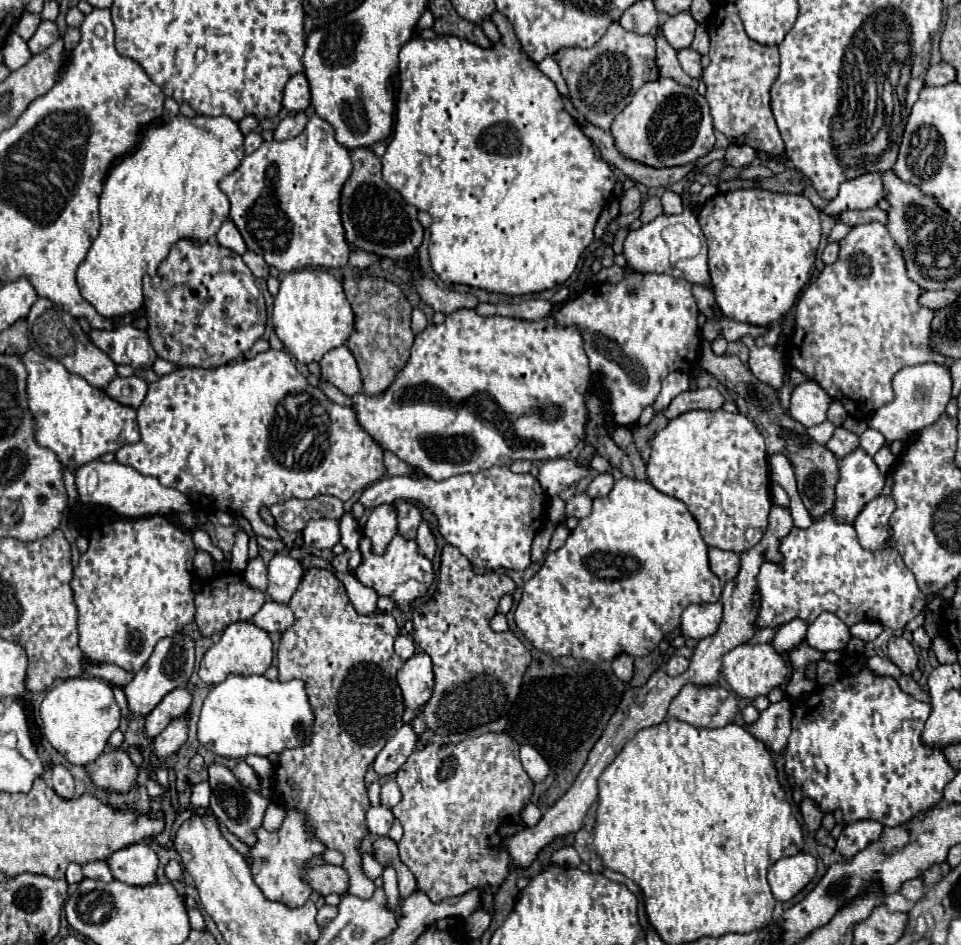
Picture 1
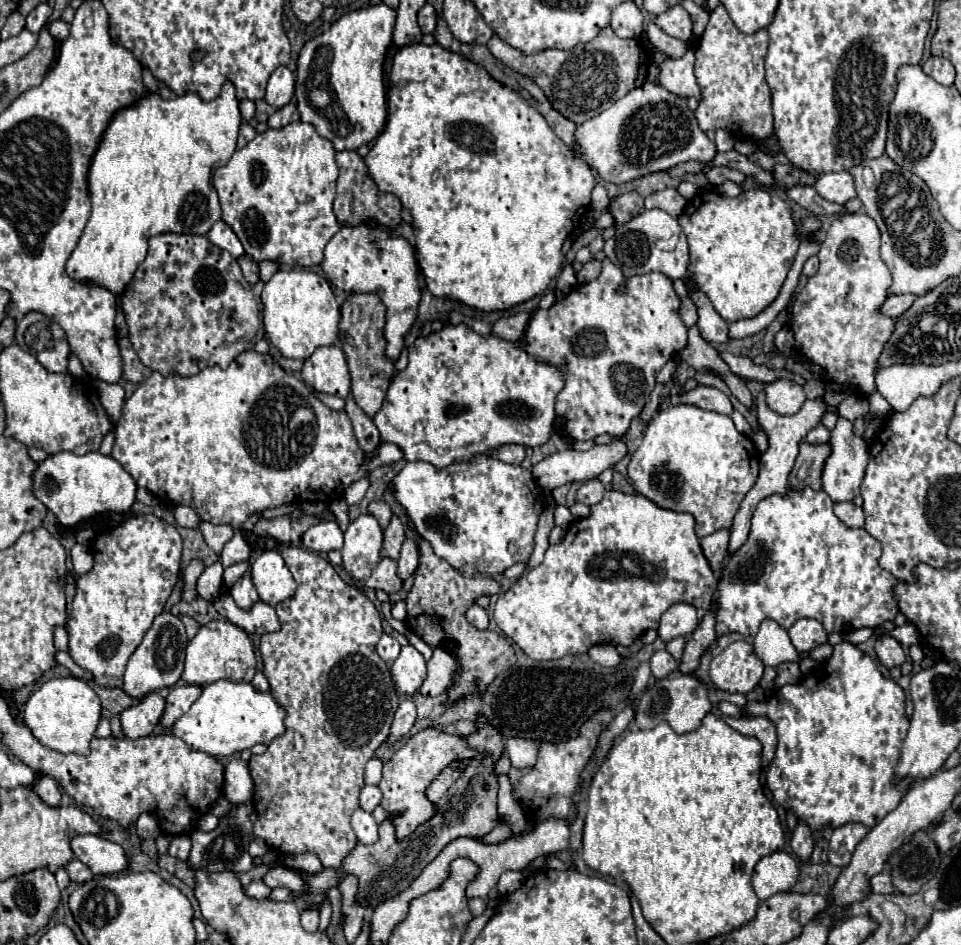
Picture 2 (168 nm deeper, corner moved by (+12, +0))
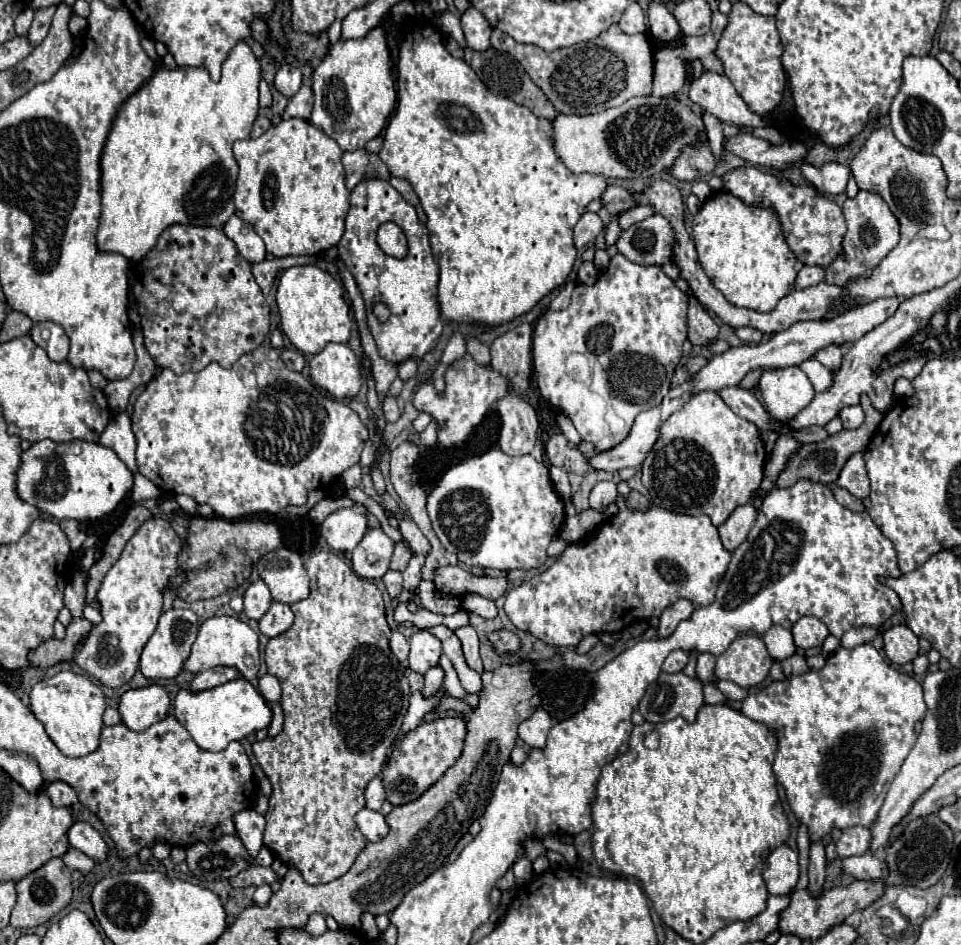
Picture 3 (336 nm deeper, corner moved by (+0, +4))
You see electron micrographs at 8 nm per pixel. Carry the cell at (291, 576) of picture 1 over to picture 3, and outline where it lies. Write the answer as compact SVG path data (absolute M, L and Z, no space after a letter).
M278 548L276 552L268 552L266 556L262 556L256 568L276 602L294 604L310 594L308 576L298 552Z

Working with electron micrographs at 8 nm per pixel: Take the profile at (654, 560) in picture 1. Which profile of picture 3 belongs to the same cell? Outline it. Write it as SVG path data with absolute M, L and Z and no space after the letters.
M618 496L616 504L620 506L620 512L604 522L588 542L568 544L562 556L546 572L522 582L506 594L504 610L516 628L534 634L550 646L568 648L576 646L588 634L616 632L632 620L660 616L660 612L678 598L686 598L694 602L694 606L712 604L732 554L722 546L718 528L710 518L706 514L674 514L658 506L650 506L648 512L632 512L626 508L622 496Z

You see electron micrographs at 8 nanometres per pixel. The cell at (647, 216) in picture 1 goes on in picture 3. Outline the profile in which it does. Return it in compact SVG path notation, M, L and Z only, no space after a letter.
M608 186L606 192L602 192L600 202L610 214L620 214L620 212L636 206L632 200L632 192L622 186Z

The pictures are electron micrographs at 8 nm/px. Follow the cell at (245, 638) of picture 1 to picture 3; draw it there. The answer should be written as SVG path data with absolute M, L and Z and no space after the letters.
M214 616L214 618L204 620L198 632L198 638L192 644L192 652L184 662L184 668L192 674L200 674L214 666L234 666L240 672L240 676L244 676L256 686L258 684L256 672L260 666L258 634L246 622L240 622L234 616Z

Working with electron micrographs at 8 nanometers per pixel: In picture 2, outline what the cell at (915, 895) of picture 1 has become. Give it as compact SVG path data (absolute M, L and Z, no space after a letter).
M888 870L882 872L882 874L878 874L878 876L874 876L870 880L870 884L872 884L872 890L878 892L878 894L894 894L896 892L892 888L892 876L888 876Z

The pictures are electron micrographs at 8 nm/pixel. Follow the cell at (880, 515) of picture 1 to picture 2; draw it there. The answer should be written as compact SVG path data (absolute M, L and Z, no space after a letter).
M836 502L834 514L848 526L848 528L862 528L864 526L864 512L854 502Z

